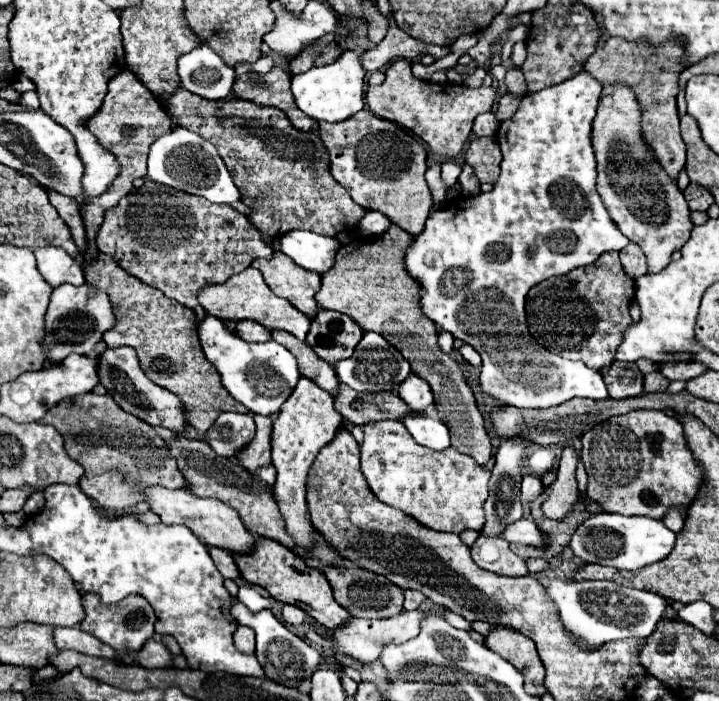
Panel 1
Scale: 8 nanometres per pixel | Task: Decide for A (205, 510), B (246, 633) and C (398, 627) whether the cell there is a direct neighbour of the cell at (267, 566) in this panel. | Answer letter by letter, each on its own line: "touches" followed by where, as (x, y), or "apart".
A: touches (250, 549)
B: apart
C: touches (333, 628)

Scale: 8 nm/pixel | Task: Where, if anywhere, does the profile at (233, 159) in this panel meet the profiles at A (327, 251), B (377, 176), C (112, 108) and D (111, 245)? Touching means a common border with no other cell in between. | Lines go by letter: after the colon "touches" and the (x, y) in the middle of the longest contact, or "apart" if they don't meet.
A: touches (308, 230)
B: touches (333, 176)
C: touches (167, 115)
D: touches (252, 222)

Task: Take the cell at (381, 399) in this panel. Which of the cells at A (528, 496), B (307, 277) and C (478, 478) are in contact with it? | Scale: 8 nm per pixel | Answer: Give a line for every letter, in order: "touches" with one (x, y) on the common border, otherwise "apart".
A: apart
B: apart
C: touches (382, 419)

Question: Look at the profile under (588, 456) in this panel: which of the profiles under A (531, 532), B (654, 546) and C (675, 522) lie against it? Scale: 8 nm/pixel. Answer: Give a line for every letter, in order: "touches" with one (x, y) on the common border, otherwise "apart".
A: apart
B: touches (632, 515)
C: touches (672, 506)

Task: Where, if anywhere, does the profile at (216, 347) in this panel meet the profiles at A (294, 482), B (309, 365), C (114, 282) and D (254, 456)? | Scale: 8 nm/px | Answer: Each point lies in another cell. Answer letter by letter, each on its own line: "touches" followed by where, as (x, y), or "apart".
A: touches (287, 398)
B: touches (291, 353)
C: touches (218, 373)
D: touches (262, 415)

